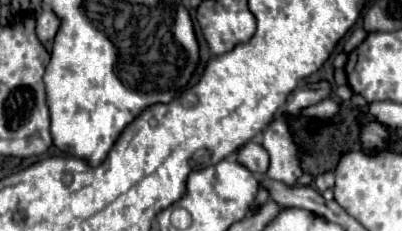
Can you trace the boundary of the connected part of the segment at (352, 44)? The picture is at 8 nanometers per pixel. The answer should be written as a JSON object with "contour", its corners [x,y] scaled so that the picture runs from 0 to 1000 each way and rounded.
{"contour":[[[888,121],[888,130],[878,130],[873,139],[873,156],[858,173],[858,225],[873,225],[873,216],[883,216],[903,173],[908,173],[908,156],[913,156],[913,139],[903,130],[903,121]]]}

